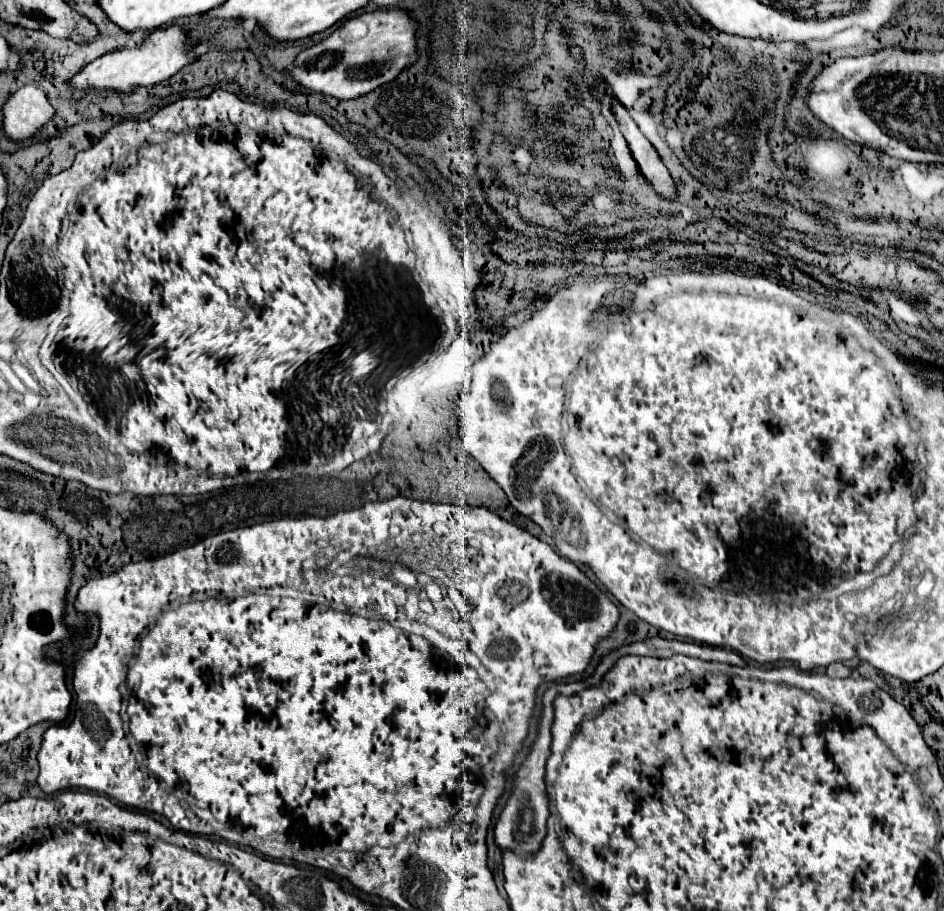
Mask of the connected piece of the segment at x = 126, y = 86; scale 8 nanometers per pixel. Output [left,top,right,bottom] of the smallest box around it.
[67,26,195,94]

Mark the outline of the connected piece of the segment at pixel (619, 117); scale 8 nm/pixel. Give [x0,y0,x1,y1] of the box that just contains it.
[609,96,677,200]

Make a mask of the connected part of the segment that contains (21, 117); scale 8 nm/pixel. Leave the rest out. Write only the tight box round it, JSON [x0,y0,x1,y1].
[1,86,55,142]

